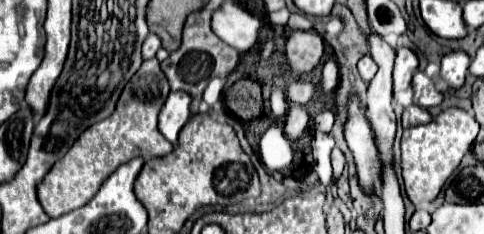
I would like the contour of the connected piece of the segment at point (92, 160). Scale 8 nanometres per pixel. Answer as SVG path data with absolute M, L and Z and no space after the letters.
M158 59L144 61L142 67L134 73L134 77L124 85L114 113L108 119L80 133L80 137L74 141L68 153L62 159L58 159L54 167L48 171L48 175L38 183L36 193L44 213L48 213L50 217L60 217L86 205L92 199L92 195L96 195L96 191L100 189L100 183L112 171L116 171L120 163L126 163L138 153L142 153L144 157L170 153L174 147L170 141L164 139L156 123L160 103L164 103L164 95L168 95L168 91L170 87L164 79L164 73L160 71Z

